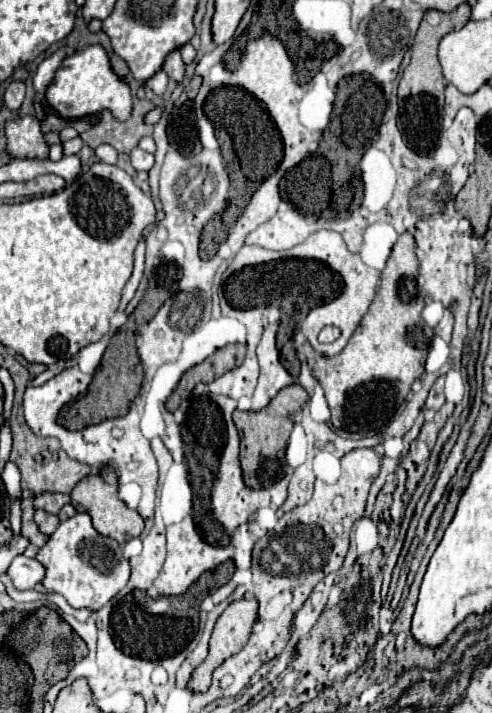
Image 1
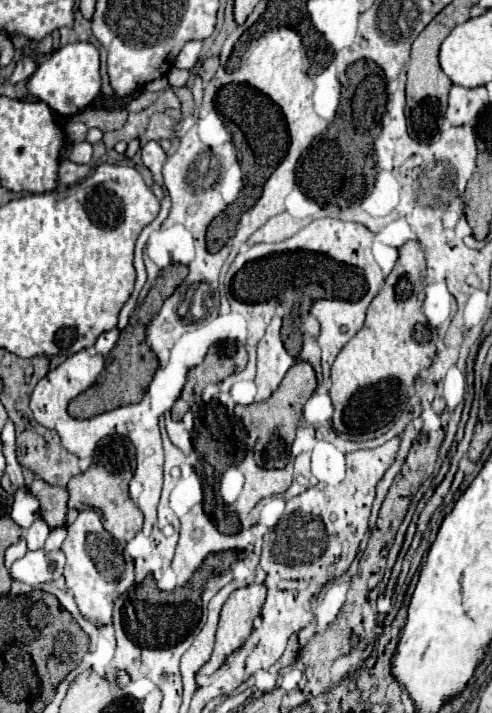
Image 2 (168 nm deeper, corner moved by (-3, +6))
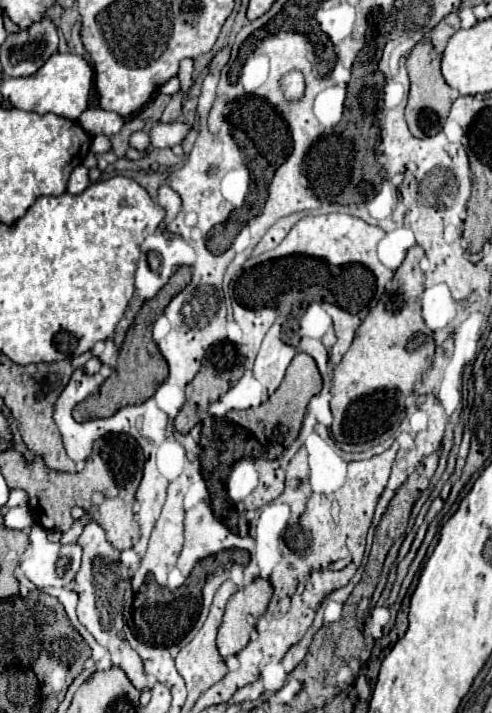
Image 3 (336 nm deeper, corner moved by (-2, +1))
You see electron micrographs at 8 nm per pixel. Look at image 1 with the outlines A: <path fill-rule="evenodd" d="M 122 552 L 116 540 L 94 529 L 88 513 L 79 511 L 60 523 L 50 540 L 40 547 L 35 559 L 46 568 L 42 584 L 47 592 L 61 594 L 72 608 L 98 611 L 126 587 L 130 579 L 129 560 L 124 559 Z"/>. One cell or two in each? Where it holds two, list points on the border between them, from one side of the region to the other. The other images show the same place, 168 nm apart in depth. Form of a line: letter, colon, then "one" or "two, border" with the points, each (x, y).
A: one

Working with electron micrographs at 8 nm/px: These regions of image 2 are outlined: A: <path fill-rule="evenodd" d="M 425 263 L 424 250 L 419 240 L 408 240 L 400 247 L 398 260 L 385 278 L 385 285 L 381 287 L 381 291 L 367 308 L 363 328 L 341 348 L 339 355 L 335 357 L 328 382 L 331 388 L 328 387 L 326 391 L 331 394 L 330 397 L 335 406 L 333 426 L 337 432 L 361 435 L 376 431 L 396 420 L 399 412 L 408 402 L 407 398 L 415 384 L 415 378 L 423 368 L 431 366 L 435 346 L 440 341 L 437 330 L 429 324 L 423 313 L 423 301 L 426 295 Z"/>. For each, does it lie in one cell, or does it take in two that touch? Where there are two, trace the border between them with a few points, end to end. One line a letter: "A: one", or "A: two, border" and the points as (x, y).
A: one

